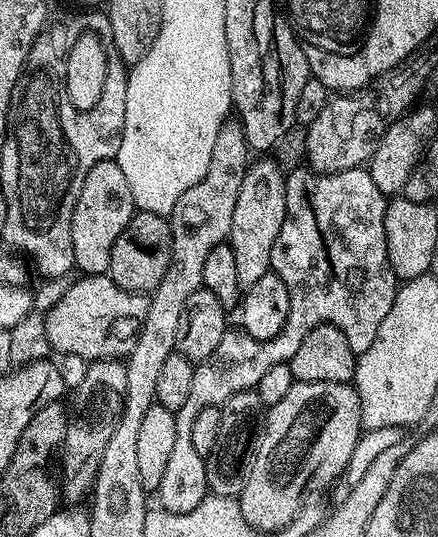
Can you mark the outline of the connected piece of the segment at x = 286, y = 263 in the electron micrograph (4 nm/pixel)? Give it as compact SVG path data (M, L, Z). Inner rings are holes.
M302 166L294 170L293 176L291 172L286 179L285 197L287 210L283 228L275 238L269 267L279 278L283 278L283 286L287 286L287 322L283 322L283 330L279 330L279 334L275 334L275 338L270 340L256 340L243 330L227 330L219 341L219 346L215 346L209 357L194 367L187 402L183 402L183 406L179 406L175 413L175 438L171 454L167 458L167 466L163 466L163 478L155 489L155 496L161 499L160 507L176 516L187 514L187 510L195 510L195 506L199 506L199 502L203 502L209 492L205 457L195 450L194 443L191 442L191 426L204 407L220 406L235 394L256 389L259 378L263 378L263 374L267 374L271 366L279 366L295 358L299 342L303 342L303 338L307 338L307 334L320 324L334 324L336 328L343 330L347 342L351 342L353 352L365 352L367 346L375 342L375 334L379 334L379 326L383 324L387 310L391 310L395 302L399 281L389 269L383 230L387 197L375 186L375 182L371 182L371 176L364 167L328 174L311 174L308 167Z

